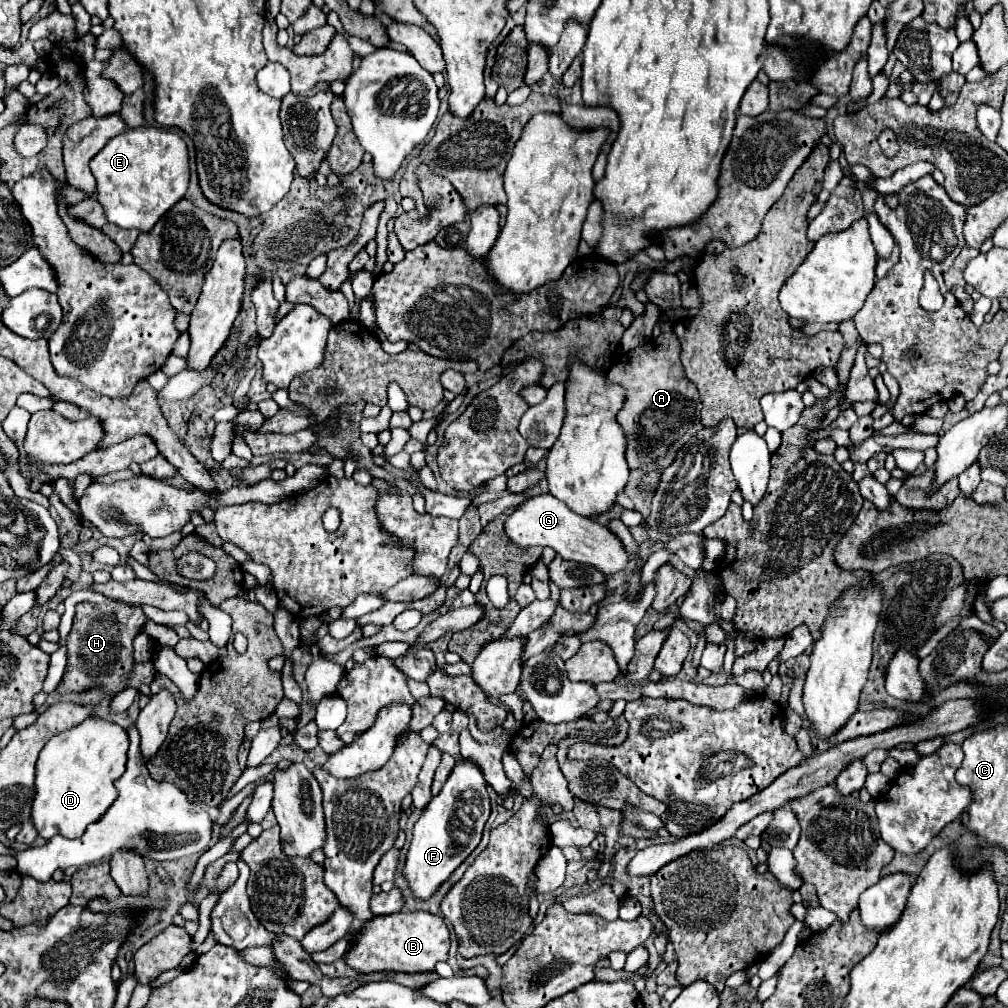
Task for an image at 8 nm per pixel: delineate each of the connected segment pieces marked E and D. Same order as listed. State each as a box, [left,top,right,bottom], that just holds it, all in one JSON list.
[[90,128,188,232],[30,718,128,840]]

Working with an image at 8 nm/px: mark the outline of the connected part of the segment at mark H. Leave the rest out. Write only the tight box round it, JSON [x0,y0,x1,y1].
[56,602,146,694]

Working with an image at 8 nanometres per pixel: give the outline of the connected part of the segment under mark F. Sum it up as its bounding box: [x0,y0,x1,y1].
[402,760,490,902]

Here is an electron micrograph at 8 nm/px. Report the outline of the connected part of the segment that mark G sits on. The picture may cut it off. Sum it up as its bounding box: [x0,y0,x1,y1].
[506,494,630,578]

